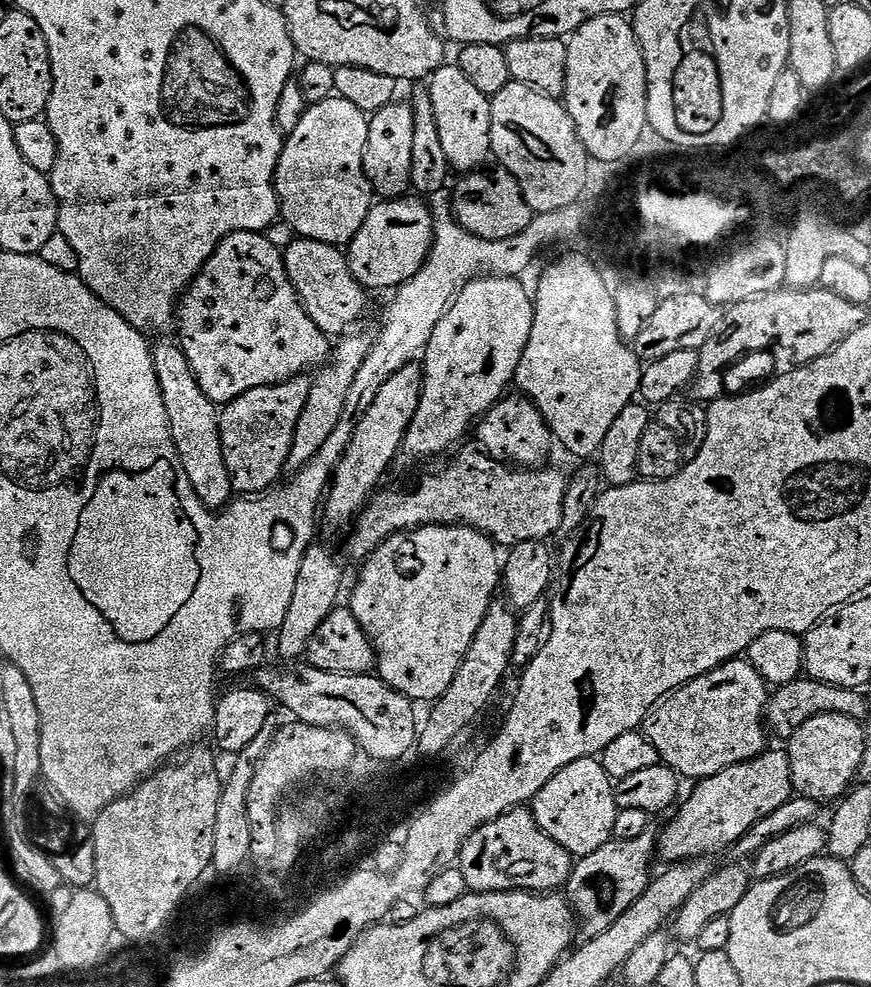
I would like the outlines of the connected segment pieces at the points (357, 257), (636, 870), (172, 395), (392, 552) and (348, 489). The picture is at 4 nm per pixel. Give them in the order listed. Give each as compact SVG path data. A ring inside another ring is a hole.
M401 198L373 203L362 230L346 245L348 265L356 281L365 290L389 288L395 290L400 285L410 282L426 262L432 252L435 222L432 211L423 199Z
M655 831L641 834L639 838L629 840L607 840L594 854L579 857L572 865L572 873L568 879L567 891L572 891L570 903L577 921L584 923L584 940L598 938L598 934L606 934L638 898L654 879L652 859L658 856L658 836Z
M175 339L160 340L154 344L152 361L154 374L158 374L158 386L162 390L162 402L166 402L166 418L170 422L170 434L174 438L182 470L186 470L186 478L190 478L194 494L198 494L206 507L223 510L232 503L234 493L230 470L226 470L226 454L222 454L218 406L202 394L202 386L198 386L198 378L194 378L194 370L190 366L190 358L186 358L184 349Z
M427 524L424 528L413 528L410 532L395 532L389 540L383 540L377 546L376 551L363 561L361 568L364 569L361 570L360 581L352 592L350 607L354 618L358 618L362 630L376 647L376 668L380 679L413 702L439 700L446 694L450 682L454 682L454 674L458 674L458 670L464 665L466 654L478 634L478 626L482 626L490 606L497 599L496 588L498 592L502 584L502 556L497 545L492 543L489 536L484 536L477 528L469 528L467 524Z
M419 363L408 364L398 370L398 374L393 374L382 390L378 390L378 398L370 402L370 410L360 415L360 421L356 423L350 438L350 446L346 446L346 454L342 454L333 471L330 491L322 508L323 523L325 520L332 528L344 528L349 523L349 527L364 511L364 505L381 487L380 479L384 471L395 462L396 455L401 455L404 435L410 422L414 422L414 414L423 393L424 369Z

